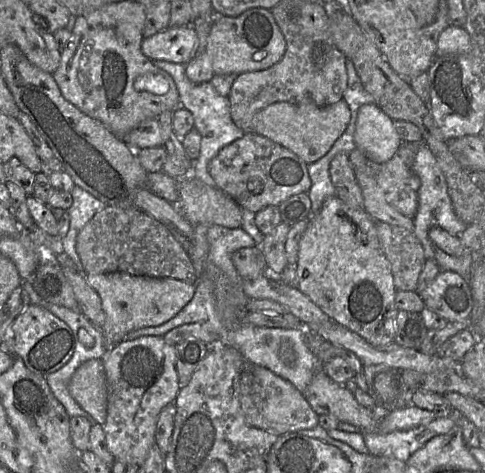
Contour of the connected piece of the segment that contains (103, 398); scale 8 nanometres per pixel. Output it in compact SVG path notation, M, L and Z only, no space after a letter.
M102 360L82 363L71 376L68 390L78 405L103 426L107 417L107 383Z

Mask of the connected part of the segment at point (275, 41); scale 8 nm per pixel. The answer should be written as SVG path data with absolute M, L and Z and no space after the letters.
M250 8L238 16L215 14L208 36L206 52L216 75L238 75L263 70L277 63L284 55L285 39L269 9Z

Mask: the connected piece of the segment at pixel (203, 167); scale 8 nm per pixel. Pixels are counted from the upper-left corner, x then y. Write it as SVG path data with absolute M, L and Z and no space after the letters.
M152 60L152 62L172 77L179 94L180 106L191 112L194 128L201 136L199 157L192 164L190 175L211 187L215 187L215 182L208 170L210 161L224 146L244 135L244 131L238 128L231 119L228 97L218 94L210 82L194 83L189 80L185 72L185 64L164 60Z

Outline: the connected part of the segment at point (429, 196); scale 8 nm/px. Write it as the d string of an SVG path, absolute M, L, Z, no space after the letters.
M421 143L418 148L412 164L412 171L418 176L420 186L418 189L418 207L413 217L413 231L416 238L419 239L422 248L427 245L435 245L428 237L430 228L436 226L447 231L451 235L459 236L465 231L467 225L456 215L451 199L447 191L447 183L443 172L429 148Z

